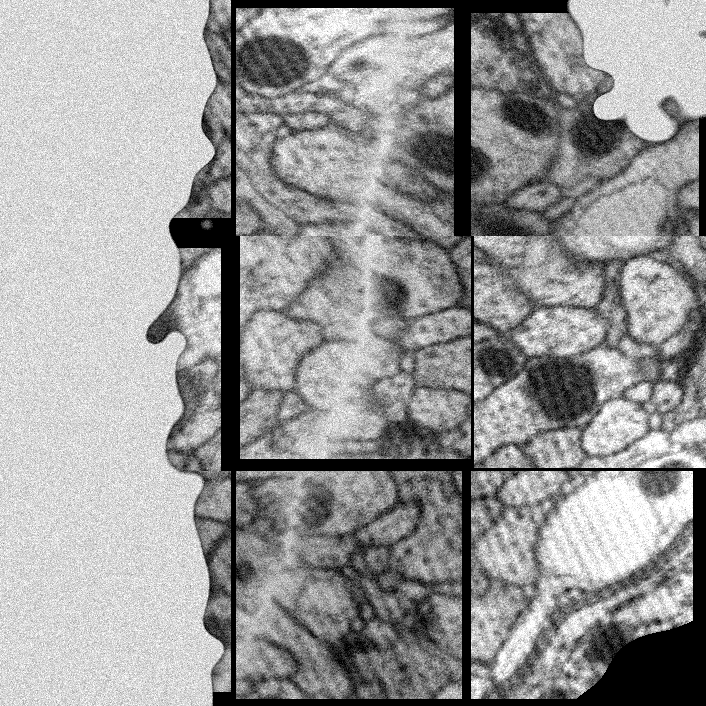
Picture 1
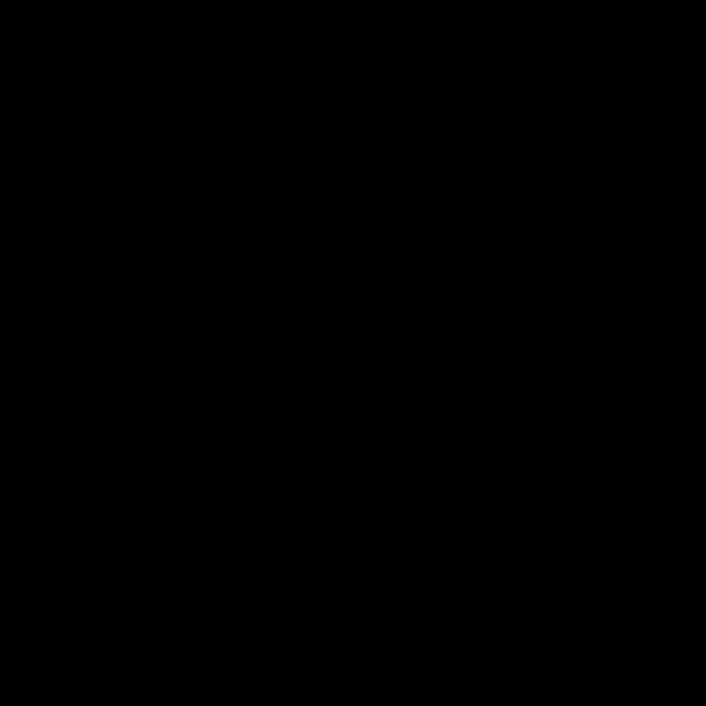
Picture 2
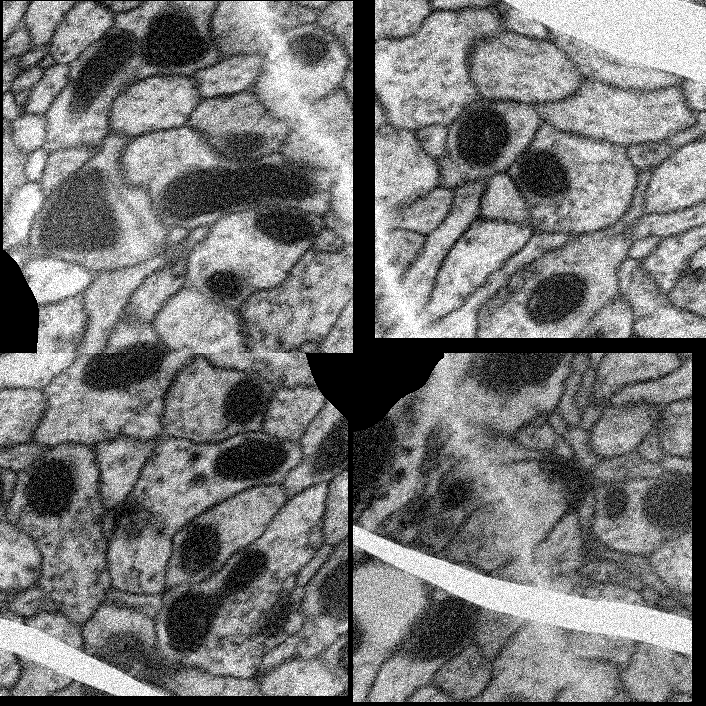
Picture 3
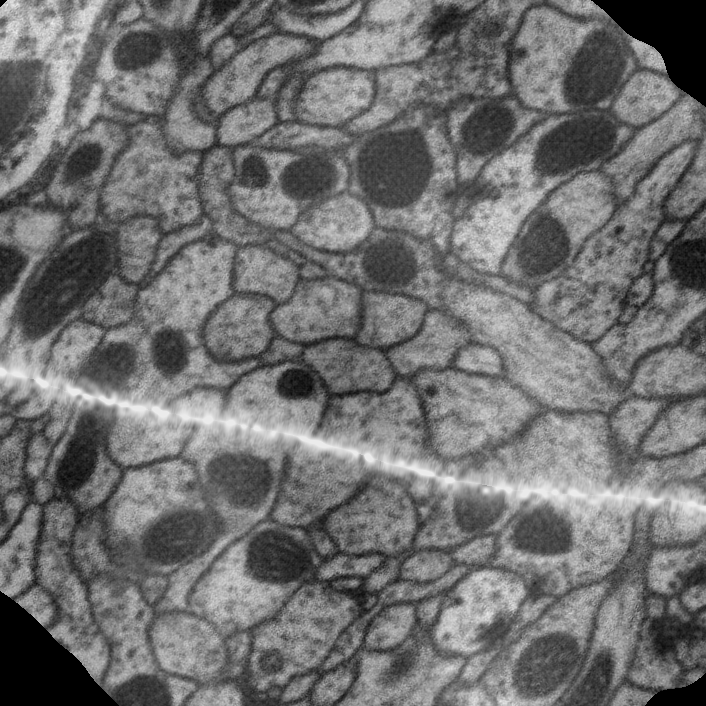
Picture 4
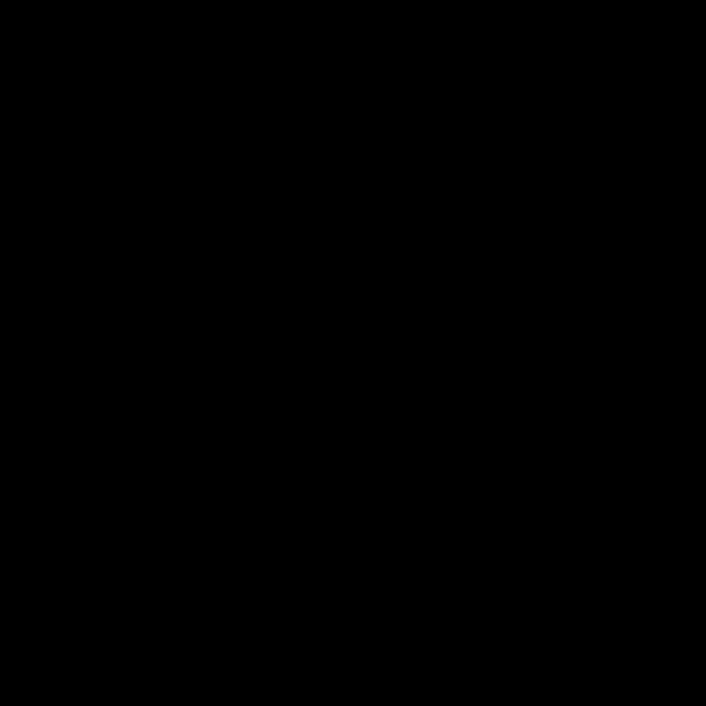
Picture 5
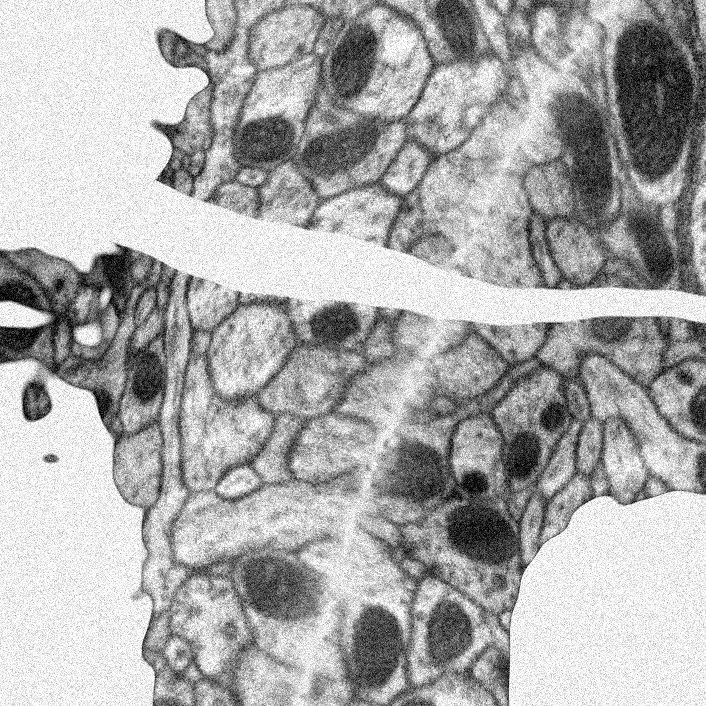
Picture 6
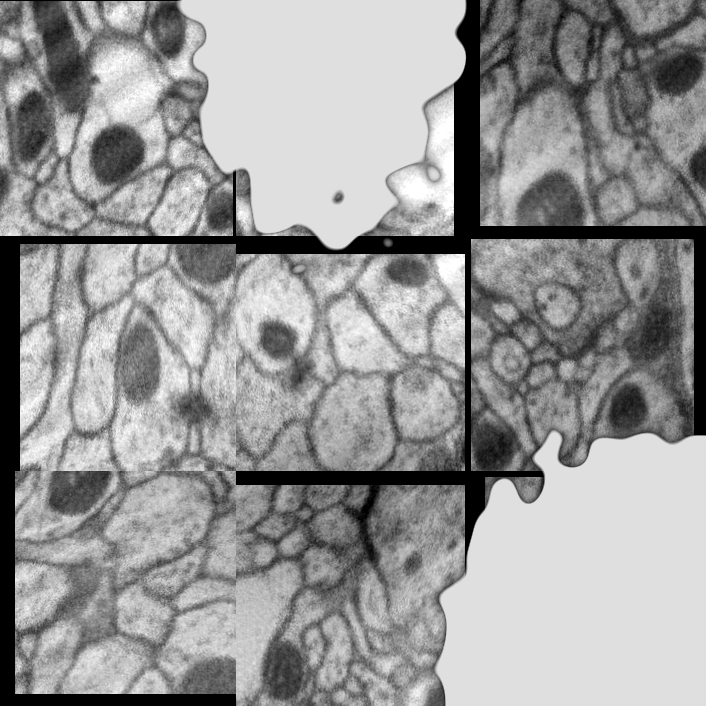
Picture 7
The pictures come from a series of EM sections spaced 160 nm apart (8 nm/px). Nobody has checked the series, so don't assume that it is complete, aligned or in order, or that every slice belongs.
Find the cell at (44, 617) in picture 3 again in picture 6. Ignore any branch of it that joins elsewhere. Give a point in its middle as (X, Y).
(334, 443)

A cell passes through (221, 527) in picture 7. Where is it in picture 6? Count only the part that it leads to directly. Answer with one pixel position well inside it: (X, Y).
(286, 205)

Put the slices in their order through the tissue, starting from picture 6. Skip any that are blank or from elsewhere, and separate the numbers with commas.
6, 4, 3, 1, 7

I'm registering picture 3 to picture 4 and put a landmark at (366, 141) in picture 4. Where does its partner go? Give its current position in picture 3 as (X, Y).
(20, 457)

